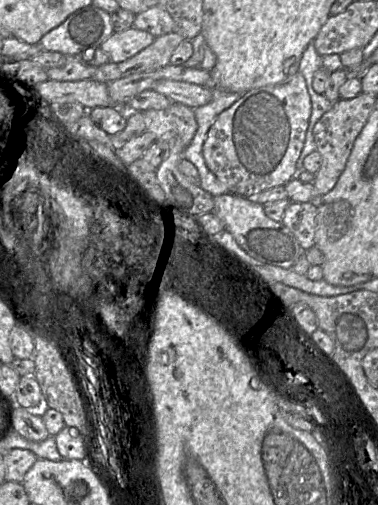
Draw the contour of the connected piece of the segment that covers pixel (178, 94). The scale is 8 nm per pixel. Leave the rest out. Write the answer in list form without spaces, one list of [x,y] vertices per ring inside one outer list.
[[[161,80],[156,82],[154,89],[170,98],[173,102],[184,104],[192,109],[208,104],[212,100],[212,89],[193,83]]]

